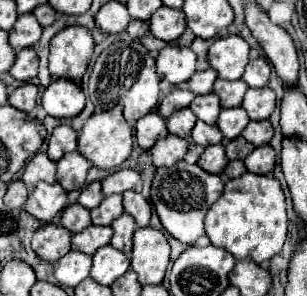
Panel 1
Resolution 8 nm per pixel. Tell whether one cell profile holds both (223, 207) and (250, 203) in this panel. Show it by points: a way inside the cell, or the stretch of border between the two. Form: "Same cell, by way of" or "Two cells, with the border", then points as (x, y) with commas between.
Same cell, by way of (236, 208)

